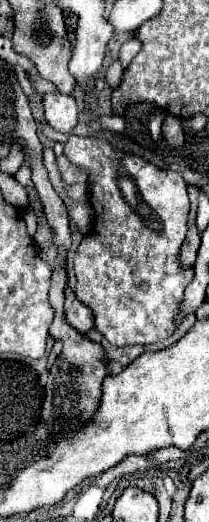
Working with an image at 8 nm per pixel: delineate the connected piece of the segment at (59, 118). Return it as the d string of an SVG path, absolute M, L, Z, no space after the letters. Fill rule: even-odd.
M59 91L43 95L43 109L47 123L61 133L69 133L77 125L77 103L71 95L63 95Z

